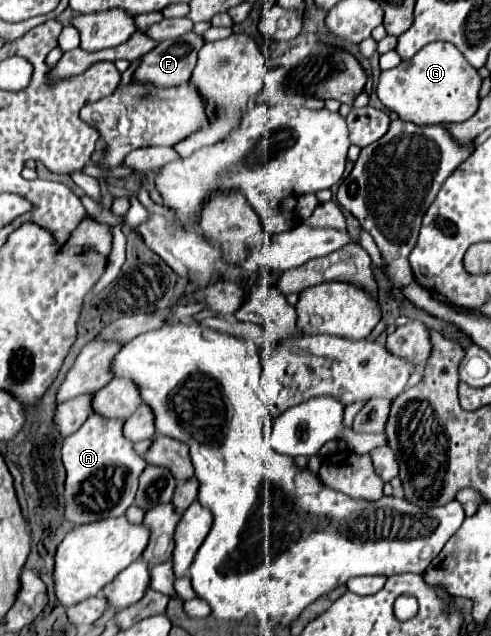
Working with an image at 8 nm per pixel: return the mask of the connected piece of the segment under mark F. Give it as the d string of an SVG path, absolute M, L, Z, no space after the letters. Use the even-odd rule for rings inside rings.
M184 33L182 37L158 43L142 57L134 81L152 81L154 85L180 85L188 81L202 45L204 39L196 33Z

